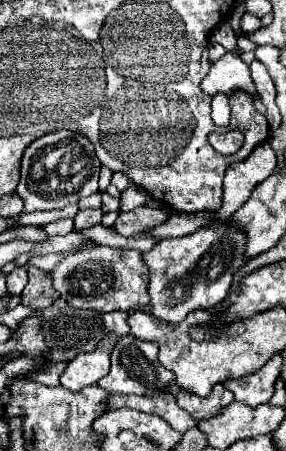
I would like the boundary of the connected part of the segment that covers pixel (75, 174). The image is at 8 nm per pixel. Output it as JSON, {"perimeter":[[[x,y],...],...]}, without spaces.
{"perimeter":[[[53,131],[31,143],[21,161],[21,181],[17,195],[23,201],[23,213],[63,209],[83,197],[93,195],[99,187],[99,159],[93,143],[75,131]]]}

